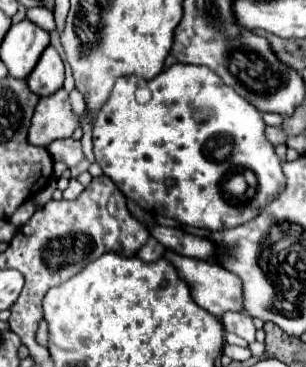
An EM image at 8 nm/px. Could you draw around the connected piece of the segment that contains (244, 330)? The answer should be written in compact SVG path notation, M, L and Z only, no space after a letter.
M228 311L228 313L222 315L222 323L224 323L226 331L232 331L232 333L240 335L240 337L246 339L248 343L254 341L256 329L254 329L252 317L248 317L246 313L232 313L232 311Z

